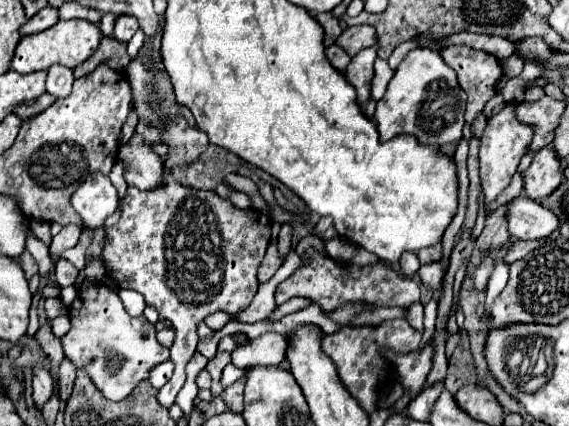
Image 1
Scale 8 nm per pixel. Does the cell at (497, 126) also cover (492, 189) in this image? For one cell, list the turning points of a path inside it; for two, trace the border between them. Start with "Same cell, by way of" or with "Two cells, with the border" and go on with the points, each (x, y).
Same cell, by way of (495, 158)

